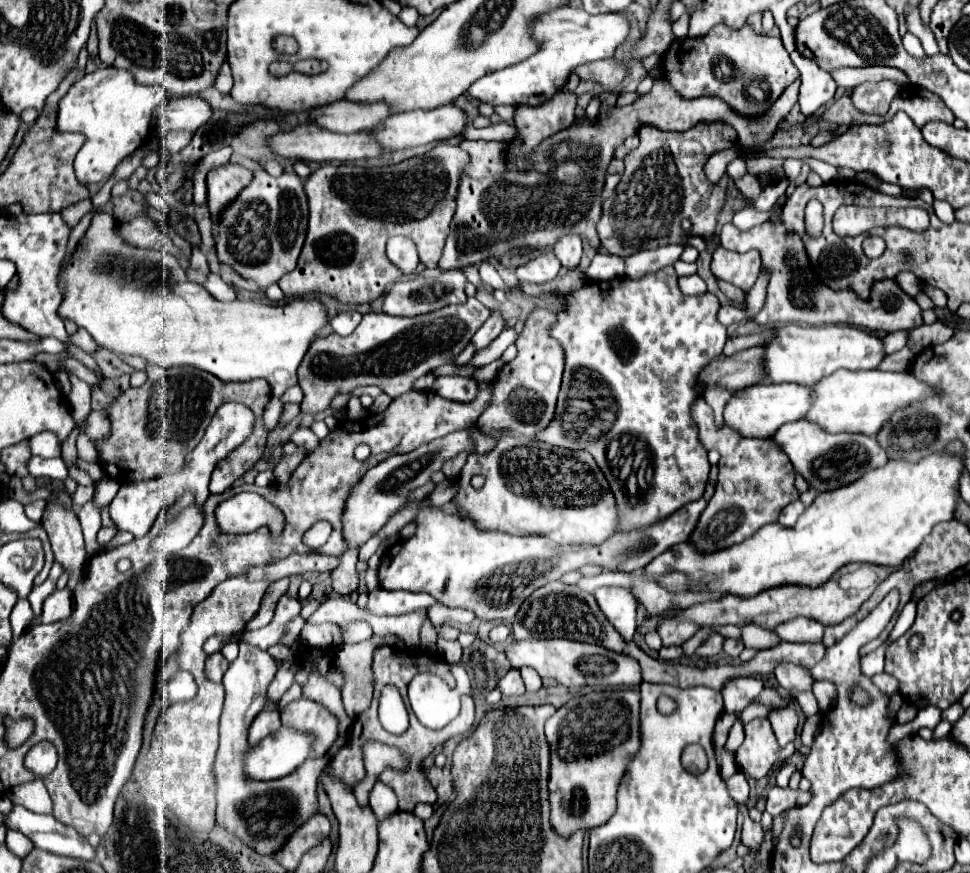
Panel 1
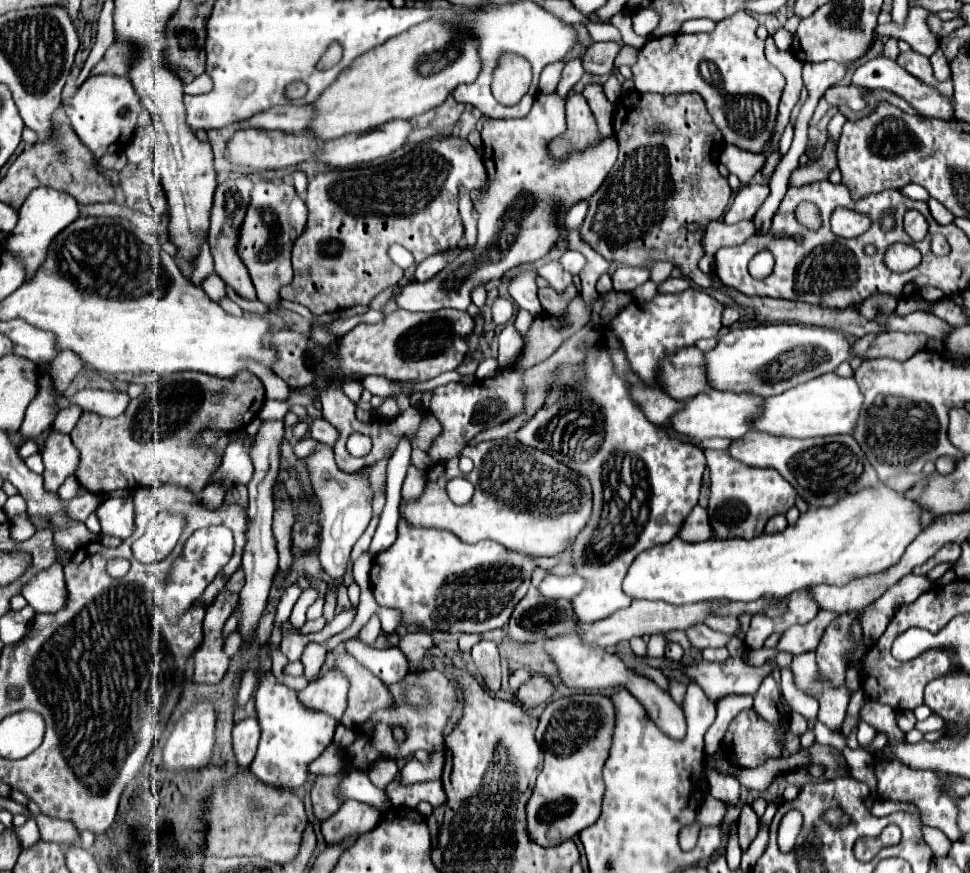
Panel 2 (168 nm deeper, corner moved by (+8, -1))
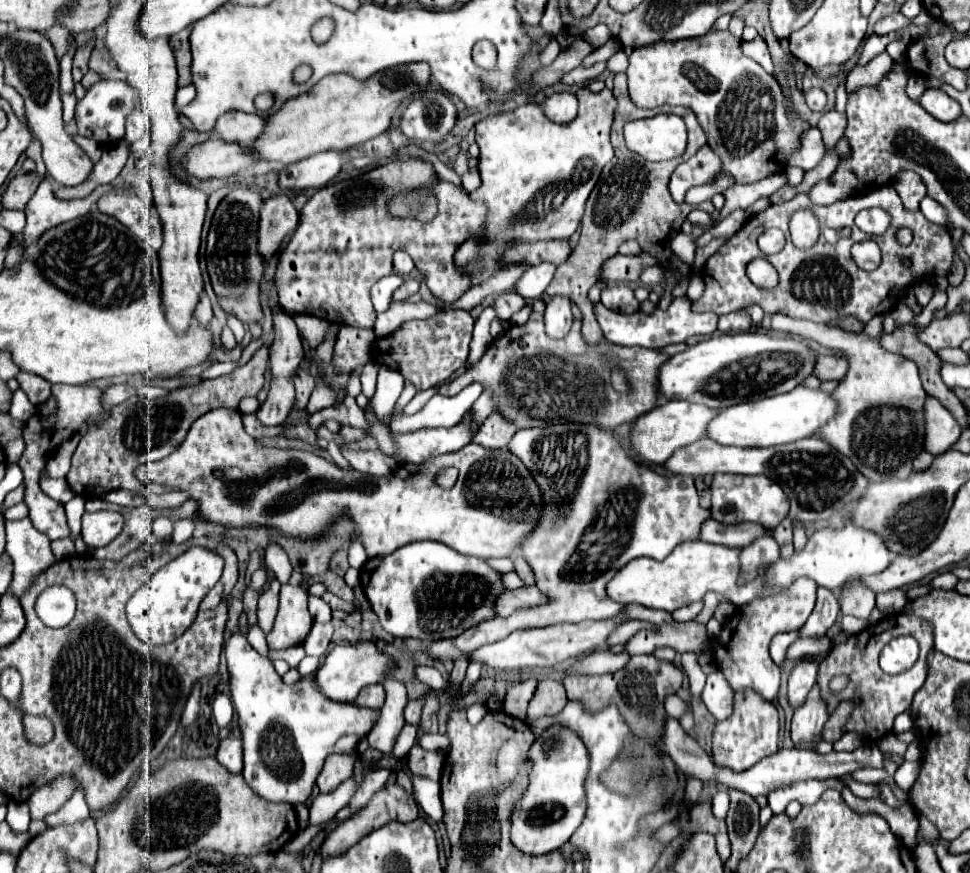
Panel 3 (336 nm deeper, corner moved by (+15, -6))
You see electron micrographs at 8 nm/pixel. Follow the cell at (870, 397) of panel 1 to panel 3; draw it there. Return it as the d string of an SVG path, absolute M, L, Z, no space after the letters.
M797 386L795 390L781 396L743 402L721 410L707 424L707 438L723 446L741 446L741 448L767 448L777 444L789 444L789 442L807 438L815 430L819 430L819 426L823 426L827 418L833 416L835 408L837 408L837 402L833 402L831 394L825 394L819 388L809 390L809 388Z

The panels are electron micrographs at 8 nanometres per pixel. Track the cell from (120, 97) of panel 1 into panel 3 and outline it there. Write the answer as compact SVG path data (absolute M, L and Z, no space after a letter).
M99 80L89 88L87 96L81 102L77 102L77 108L75 108L77 132L97 140L99 146L113 144L125 136L125 120L133 108L135 108L135 90L127 82Z

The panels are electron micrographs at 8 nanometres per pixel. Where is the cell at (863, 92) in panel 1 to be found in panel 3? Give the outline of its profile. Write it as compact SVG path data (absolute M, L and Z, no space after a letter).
M811 88L805 92L805 100L807 100L807 106L813 110L813 112L821 112L825 108L825 102L827 102L827 96L821 88Z

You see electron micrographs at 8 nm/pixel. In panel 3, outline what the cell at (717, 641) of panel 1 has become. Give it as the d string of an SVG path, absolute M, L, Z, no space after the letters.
M627 620L627 622L621 622L621 624L617 624L615 630L609 634L607 642L609 642L609 646L613 646L613 644L625 644L625 642L627 642L637 630L641 630L641 628L653 628L653 624L649 624L649 622L645 622L645 620Z

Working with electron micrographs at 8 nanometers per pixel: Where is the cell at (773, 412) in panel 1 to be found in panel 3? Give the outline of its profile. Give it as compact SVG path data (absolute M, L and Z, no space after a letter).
M663 402L653 410L641 414L635 422L631 422L629 442L631 448L641 456L643 462L657 462L663 464L677 448L689 446L699 438L705 438L705 426L709 418L713 418L717 410L709 410L707 406L697 406L689 402Z

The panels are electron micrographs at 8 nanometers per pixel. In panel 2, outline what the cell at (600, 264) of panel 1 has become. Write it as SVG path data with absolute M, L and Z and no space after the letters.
M566 251L562 257L560 257L560 263L566 271L570 271L572 275L578 275L582 271L582 267L586 265L586 257L582 257L580 253L576 251Z

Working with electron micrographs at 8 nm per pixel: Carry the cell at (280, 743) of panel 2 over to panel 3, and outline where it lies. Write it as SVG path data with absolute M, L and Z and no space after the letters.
M235 628L225 638L223 652L229 666L231 702L243 740L241 774L245 782L255 794L271 802L305 804L311 798L325 758L331 754L357 754L357 744L377 724L379 710L329 700L321 694L313 676L305 676L293 686L285 684L275 672L273 662L251 648L241 628Z

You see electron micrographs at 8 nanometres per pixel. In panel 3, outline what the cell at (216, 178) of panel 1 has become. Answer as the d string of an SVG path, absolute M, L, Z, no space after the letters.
M233 186L225 200L219 204L209 236L207 236L207 272L211 276L213 290L219 298L221 308L227 314L233 314L243 324L261 320L259 304L259 284L263 278L263 258L257 252L257 230L259 230L259 212L263 198L259 192L243 186Z

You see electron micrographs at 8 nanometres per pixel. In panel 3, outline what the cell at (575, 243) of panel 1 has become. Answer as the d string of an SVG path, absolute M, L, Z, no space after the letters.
M551 298L545 310L545 332L553 340L561 340L569 334L573 324L571 302L567 298Z

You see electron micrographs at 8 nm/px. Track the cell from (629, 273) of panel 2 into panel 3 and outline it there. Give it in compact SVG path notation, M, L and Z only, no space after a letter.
M627 284L607 286L601 292L601 304L617 314L633 314L639 310L639 302L633 296L633 288Z

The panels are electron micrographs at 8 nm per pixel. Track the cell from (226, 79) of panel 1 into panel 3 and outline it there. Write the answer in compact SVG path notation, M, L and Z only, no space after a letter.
M189 84L189 86L177 90L177 94L175 94L175 104L177 104L177 108L183 108L183 106L187 106L193 98L195 98L195 86Z

